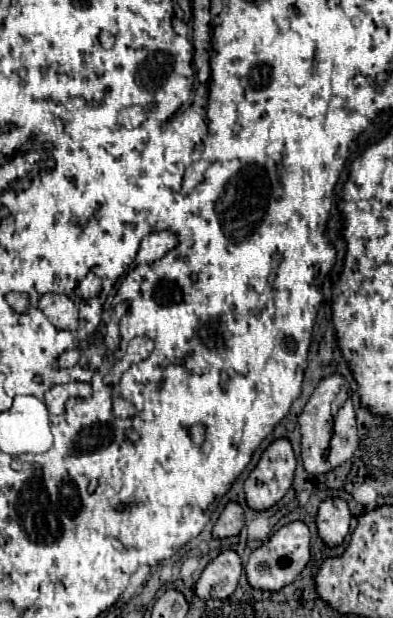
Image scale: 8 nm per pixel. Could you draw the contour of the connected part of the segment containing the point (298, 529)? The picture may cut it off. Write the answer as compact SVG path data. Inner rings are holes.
M295 521L281 527L267 543L263 543L259 549L251 553L245 573L251 587L261 591L281 591L285 585L293 583L301 575L307 563L309 563L309 529L305 523Z

